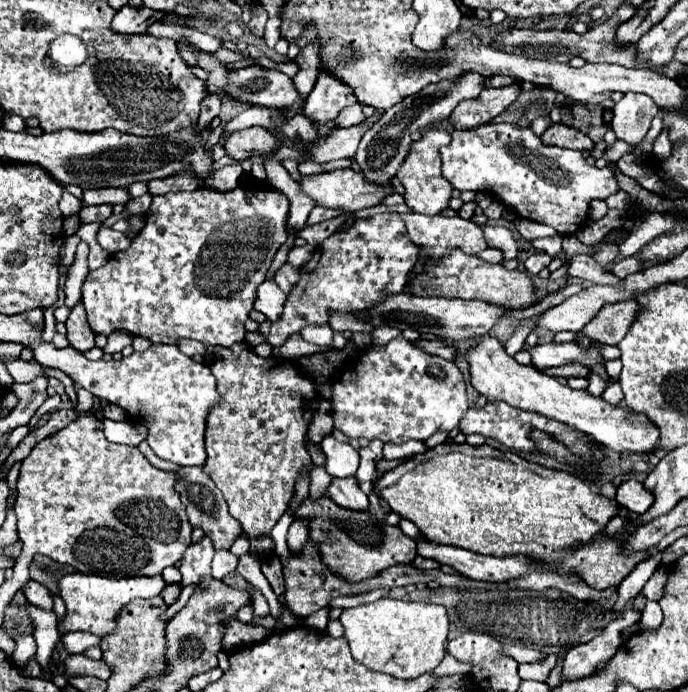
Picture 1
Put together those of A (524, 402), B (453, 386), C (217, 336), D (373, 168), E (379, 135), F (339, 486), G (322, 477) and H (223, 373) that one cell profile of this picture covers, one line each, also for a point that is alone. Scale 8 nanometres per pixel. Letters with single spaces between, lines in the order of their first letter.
A
B
C
D E
F
G
H

